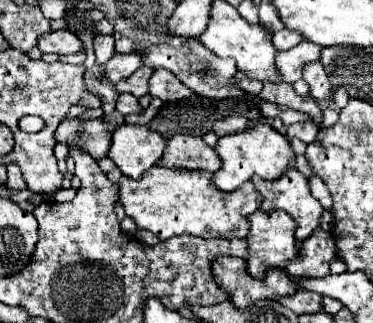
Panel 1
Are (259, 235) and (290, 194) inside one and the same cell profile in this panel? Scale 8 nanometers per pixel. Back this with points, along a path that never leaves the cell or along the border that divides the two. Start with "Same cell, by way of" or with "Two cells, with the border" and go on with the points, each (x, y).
Two cells, with the border (260, 208), (262, 212), (276, 210), (287, 212), (297, 224), (294, 236), (298, 242), (301, 242)

